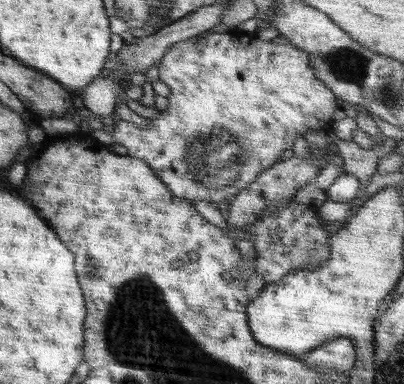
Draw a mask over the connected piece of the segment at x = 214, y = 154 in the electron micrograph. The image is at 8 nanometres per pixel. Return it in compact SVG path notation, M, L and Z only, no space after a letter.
M208 30L202 35L196 35L180 41L170 49L158 62L159 81L171 88L171 93L167 96L168 107L161 110L158 117L152 119L152 125L148 129L139 129L137 125L129 121L116 121L114 133L106 133L102 129L91 131L89 136L94 140L111 146L112 144L124 145L129 155L139 158L154 171L154 174L170 189L170 192L178 198L184 197L188 202L194 200L205 200L206 202L219 203L221 200L234 198L245 186L248 186L261 172L270 166L275 165L280 155L293 148L294 140L303 137L308 130L322 130L326 124L334 121L332 115L339 108L335 94L322 82L317 81L314 76L309 54L290 44L272 44L272 42L262 42L254 36L245 35L243 32L235 31L231 33L217 34Z

